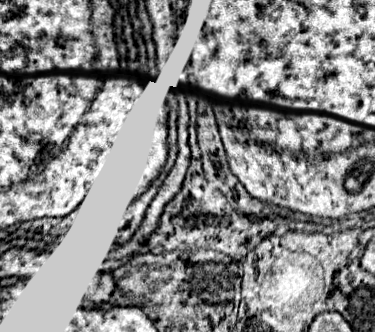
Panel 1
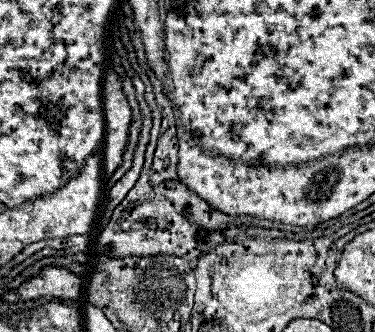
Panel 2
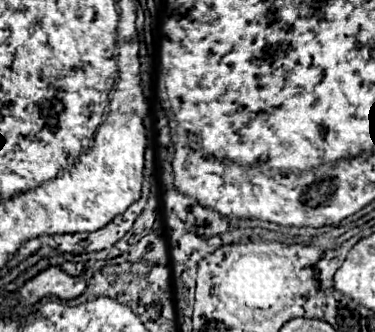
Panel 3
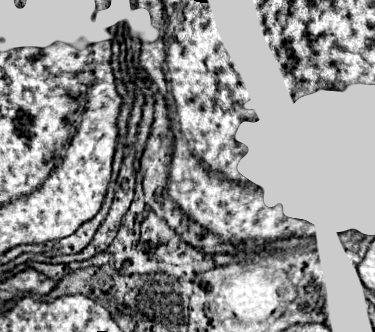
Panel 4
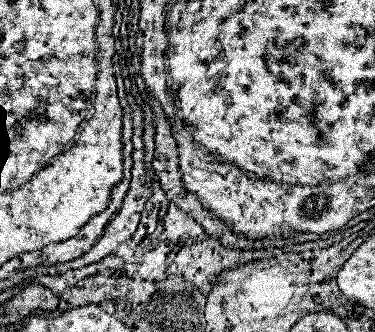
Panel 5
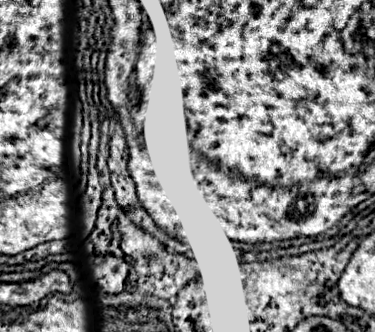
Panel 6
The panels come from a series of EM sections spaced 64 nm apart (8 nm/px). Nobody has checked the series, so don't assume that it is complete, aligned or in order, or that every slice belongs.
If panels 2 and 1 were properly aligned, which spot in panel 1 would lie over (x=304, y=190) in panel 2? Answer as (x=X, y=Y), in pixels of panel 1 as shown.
(x=335, y=188)

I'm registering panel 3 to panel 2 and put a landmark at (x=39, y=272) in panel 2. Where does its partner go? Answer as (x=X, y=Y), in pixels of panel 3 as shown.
(x=38, y=269)

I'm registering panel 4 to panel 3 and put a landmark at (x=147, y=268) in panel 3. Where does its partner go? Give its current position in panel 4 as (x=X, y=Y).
(x=119, y=271)

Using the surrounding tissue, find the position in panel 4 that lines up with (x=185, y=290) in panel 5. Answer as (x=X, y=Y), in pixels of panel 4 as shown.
(x=168, y=290)

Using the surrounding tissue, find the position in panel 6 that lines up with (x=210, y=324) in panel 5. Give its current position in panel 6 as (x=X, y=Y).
(x=178, y=327)

